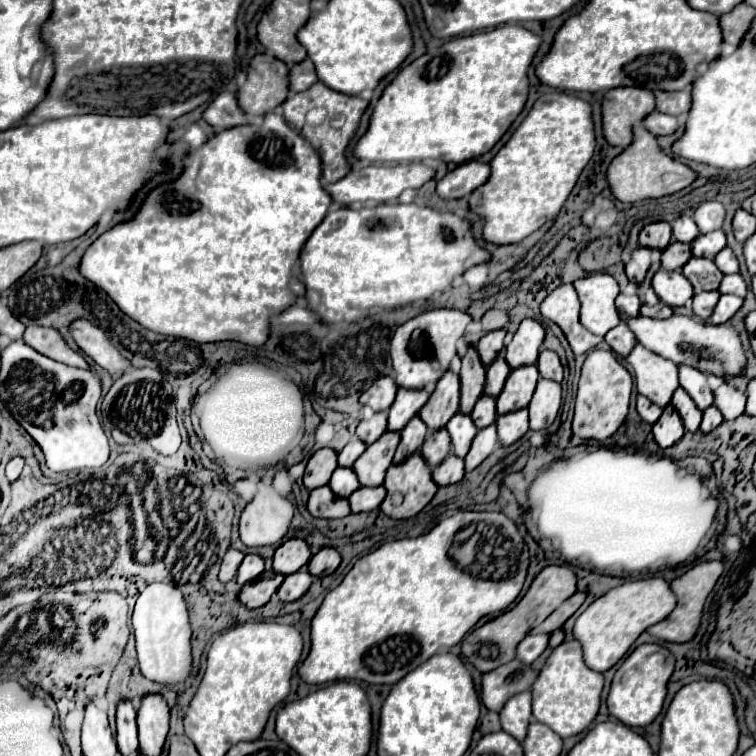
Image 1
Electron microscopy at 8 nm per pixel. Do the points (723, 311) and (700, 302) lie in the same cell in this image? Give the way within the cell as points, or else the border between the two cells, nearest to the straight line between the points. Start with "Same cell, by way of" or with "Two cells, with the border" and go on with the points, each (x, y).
Two cells, with the border (708, 321), (710, 315), (712, 314), (712, 309), (714, 309), (714, 307), (716, 306), (716, 303), (718, 302), (718, 299), (720, 298), (721, 294)

